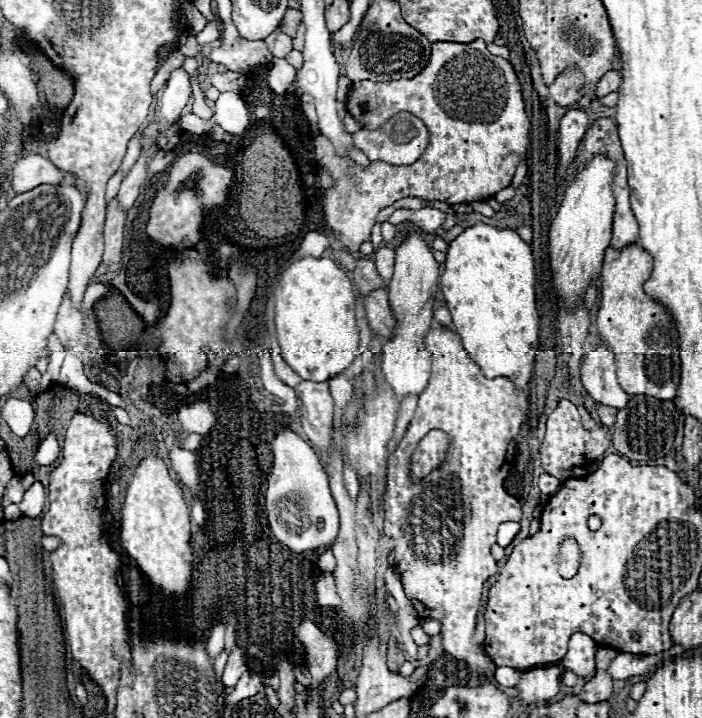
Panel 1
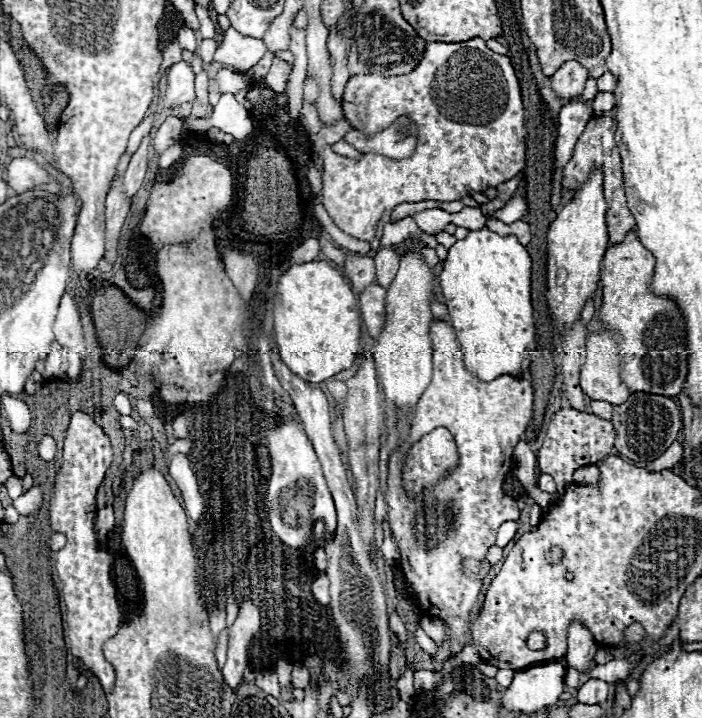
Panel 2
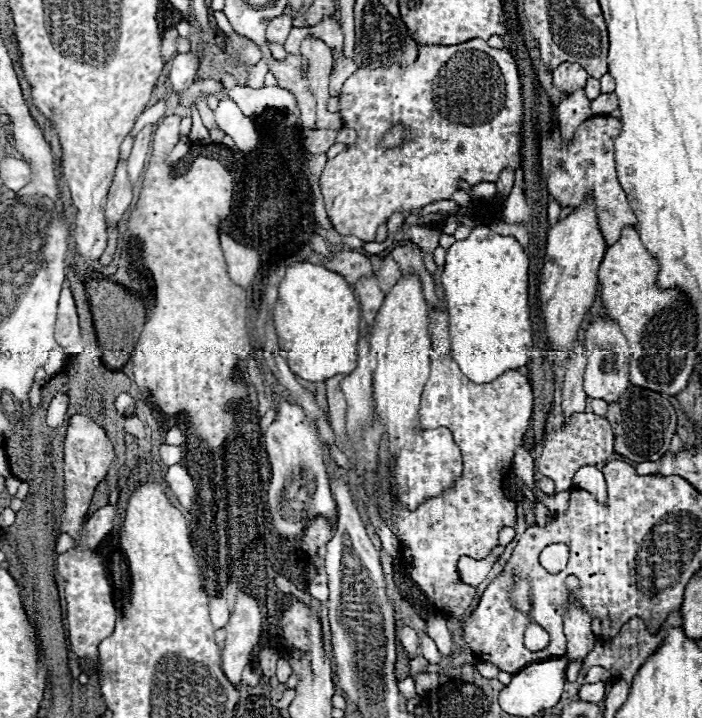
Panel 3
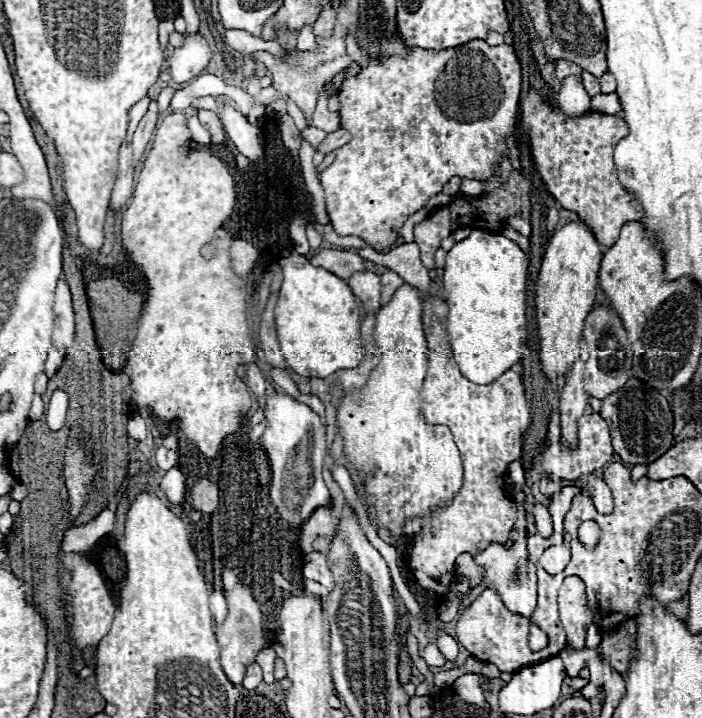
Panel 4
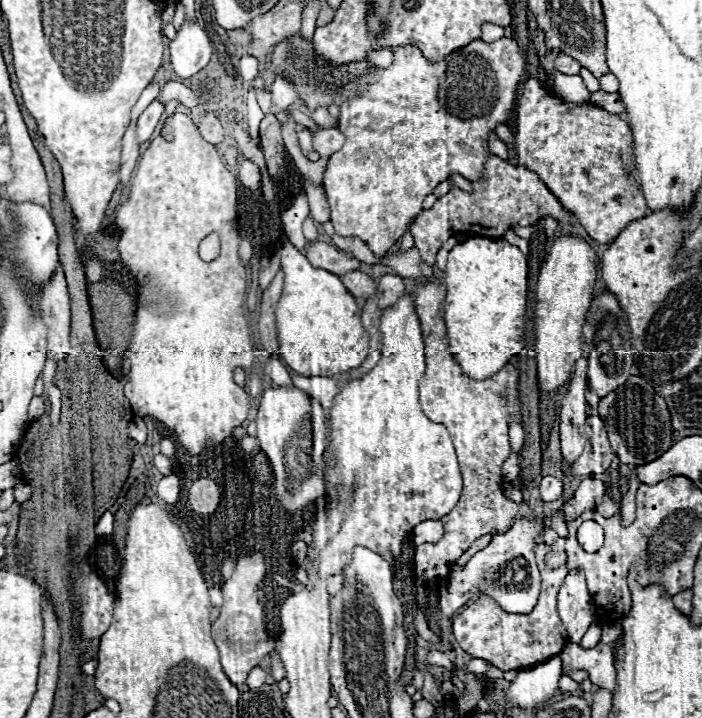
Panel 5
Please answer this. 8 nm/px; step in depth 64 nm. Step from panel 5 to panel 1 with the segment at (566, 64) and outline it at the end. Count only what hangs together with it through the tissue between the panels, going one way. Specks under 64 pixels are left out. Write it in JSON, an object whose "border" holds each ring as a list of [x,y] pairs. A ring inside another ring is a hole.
{"border":[[[566,70],[566,74],[558,76],[556,82],[550,84],[550,98],[558,106],[568,108],[582,98],[578,92],[580,86],[582,86],[582,74],[578,74],[576,70]]]}

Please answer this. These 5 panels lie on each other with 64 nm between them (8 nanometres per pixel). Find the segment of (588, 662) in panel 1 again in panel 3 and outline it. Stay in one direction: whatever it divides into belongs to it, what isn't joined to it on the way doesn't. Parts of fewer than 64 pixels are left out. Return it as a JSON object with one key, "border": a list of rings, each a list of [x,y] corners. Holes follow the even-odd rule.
{"border":[[[578,604],[568,606],[564,616],[564,632],[568,638],[568,660],[584,662],[594,648],[594,634],[590,630],[590,616]]]}

